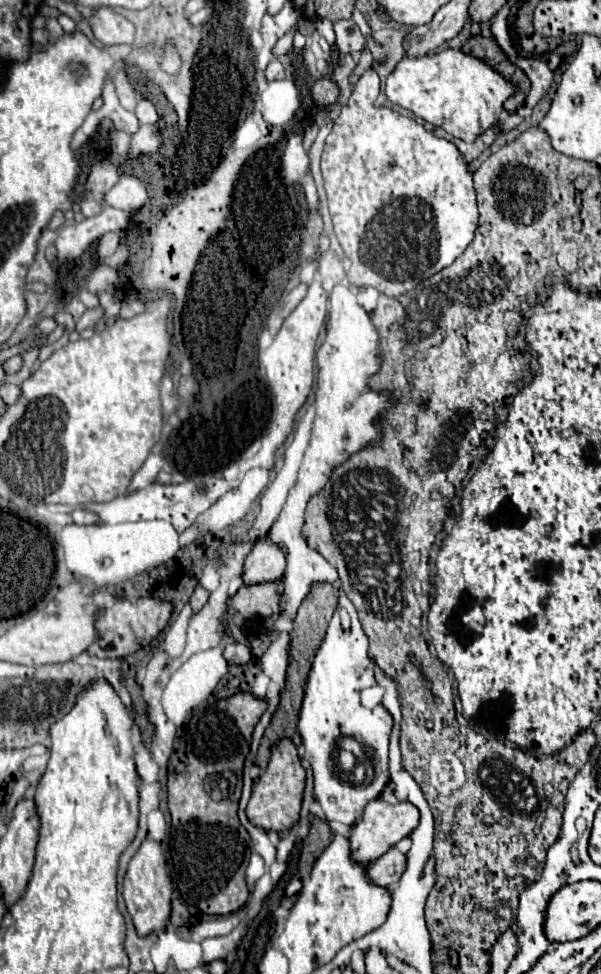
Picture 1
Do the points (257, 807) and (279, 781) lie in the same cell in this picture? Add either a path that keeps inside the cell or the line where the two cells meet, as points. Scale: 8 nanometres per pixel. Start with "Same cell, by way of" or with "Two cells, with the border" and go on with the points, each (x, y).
Same cell, by way of (268, 793)

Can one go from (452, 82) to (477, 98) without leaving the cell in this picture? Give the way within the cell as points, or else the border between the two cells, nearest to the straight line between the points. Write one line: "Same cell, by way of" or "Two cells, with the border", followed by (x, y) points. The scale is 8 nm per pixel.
Same cell, by way of (465, 85)

